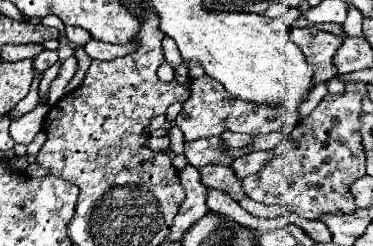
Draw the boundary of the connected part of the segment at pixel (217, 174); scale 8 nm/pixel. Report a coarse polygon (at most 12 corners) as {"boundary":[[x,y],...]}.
{"boundary":[[208,164],[200,168],[206,188],[226,192],[240,200],[244,190],[230,166]]}

